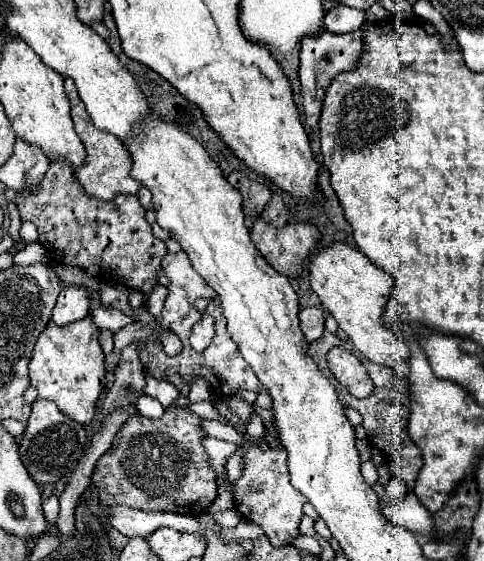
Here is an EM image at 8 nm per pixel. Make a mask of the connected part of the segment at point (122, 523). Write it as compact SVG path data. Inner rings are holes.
M114 506L110 524L122 532L124 536L138 534L142 538L148 538L156 528L168 526L176 528L182 532L200 532L202 528L198 526L198 520L188 516L188 514L178 514L178 512L142 512L126 506Z

